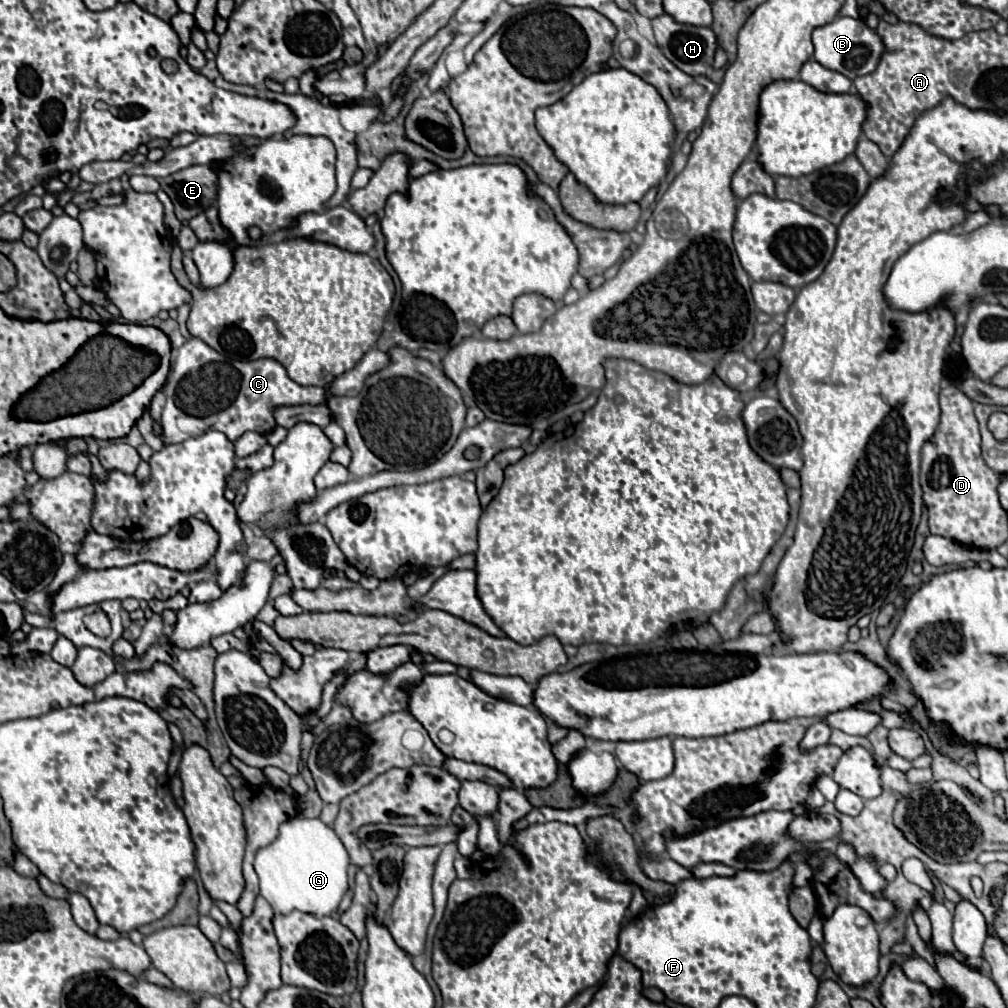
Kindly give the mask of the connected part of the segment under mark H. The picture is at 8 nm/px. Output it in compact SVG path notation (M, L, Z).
M662 14L652 20L656 44L662 50L662 54L682 72L690 76L704 76L714 62L714 50L716 50L716 36L710 28L700 28L700 26L688 26L688 24L678 24L670 16Z

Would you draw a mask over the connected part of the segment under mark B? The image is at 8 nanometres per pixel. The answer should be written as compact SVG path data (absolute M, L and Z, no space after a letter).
M838 16L830 24L816 28L812 34L812 42L814 42L814 60L826 66L828 70L846 74L846 78L850 80L874 72L874 66L878 64L878 54L882 54L882 42L878 42L878 34L874 34L874 30L870 30L862 20L854 18Z

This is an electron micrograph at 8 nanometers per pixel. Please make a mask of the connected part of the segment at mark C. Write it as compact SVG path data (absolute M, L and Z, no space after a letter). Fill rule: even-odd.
M190 338L182 348L176 350L168 382L162 390L166 394L166 406L162 410L164 444L174 444L190 436L204 434L212 426L220 428L220 432L224 432L232 442L246 430L268 434L276 426L272 416L274 406L294 406L306 402L318 404L326 400L322 398L324 388L296 384L288 378L286 370L276 360L230 360L216 350L210 350L210 346L198 338ZM182 416L190 416L194 424L190 432L188 428L180 428L178 420Z

